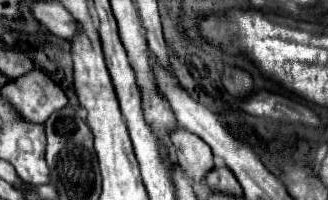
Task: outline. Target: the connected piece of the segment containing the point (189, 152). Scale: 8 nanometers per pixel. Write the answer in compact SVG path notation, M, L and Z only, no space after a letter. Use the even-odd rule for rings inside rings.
M177 129L175 133L171 133L171 143L179 167L193 183L201 183L203 177L215 167L211 147L203 145L203 141L199 141L199 137L195 137L193 133Z

